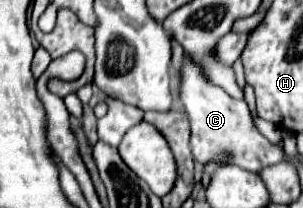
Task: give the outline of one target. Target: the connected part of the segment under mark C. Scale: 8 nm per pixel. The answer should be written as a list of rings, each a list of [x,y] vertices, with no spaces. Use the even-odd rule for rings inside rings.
[[[184,56],[184,64],[180,70],[178,98],[190,120],[190,146],[194,158],[200,164],[212,158],[220,158],[224,154],[232,156],[232,164],[250,172],[260,172],[270,164],[284,162],[284,150],[276,144],[270,144],[262,134],[258,134],[252,124],[248,124],[248,104],[244,100],[228,96],[216,84],[210,84],[210,80],[202,76],[202,68],[198,68],[198,64],[190,60],[190,56]]]

